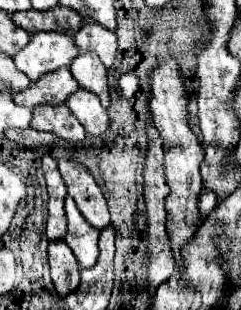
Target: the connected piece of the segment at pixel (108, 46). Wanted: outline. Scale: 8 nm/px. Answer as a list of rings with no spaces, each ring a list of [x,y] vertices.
[[[84,23],[82,31],[74,37],[74,43],[80,51],[94,51],[106,69],[114,67],[116,57],[116,33],[98,27],[98,23]]]

